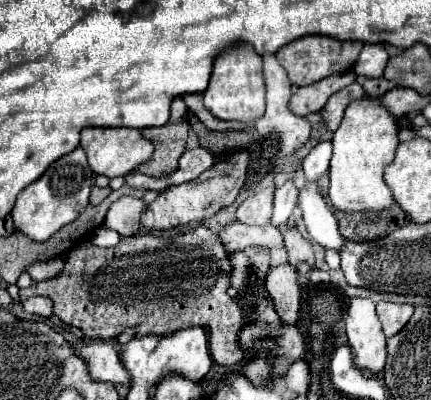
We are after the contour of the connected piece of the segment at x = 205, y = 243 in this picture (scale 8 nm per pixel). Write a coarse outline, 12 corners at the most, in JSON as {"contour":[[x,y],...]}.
{"contour":[[204,226],[70,250],[48,296],[92,340],[200,324],[246,358],[226,250]]}

